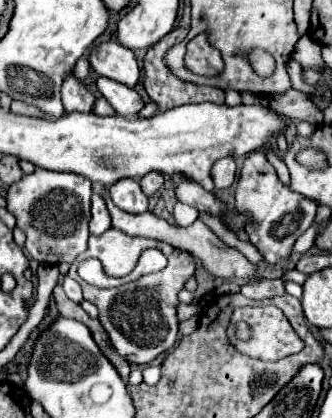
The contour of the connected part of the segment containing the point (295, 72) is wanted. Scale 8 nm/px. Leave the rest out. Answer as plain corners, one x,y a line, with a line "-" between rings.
291,59
291,61
287,63
287,73
289,73
289,77
291,77
291,85
293,85
293,89
299,89
299,91
303,91
303,93
313,93
315,87
303,83
303,79
301,79
301,71
303,71
303,67
301,67
297,61

